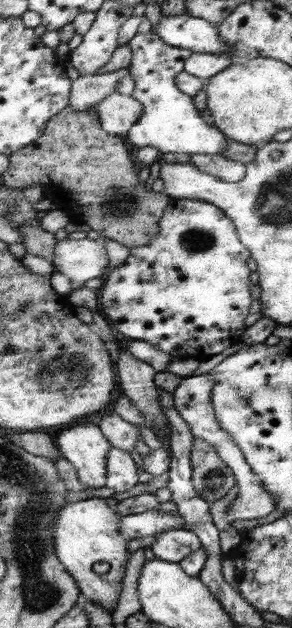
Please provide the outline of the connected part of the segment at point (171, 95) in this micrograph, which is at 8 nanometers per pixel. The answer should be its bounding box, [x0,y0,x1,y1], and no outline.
[127,30,228,155]

